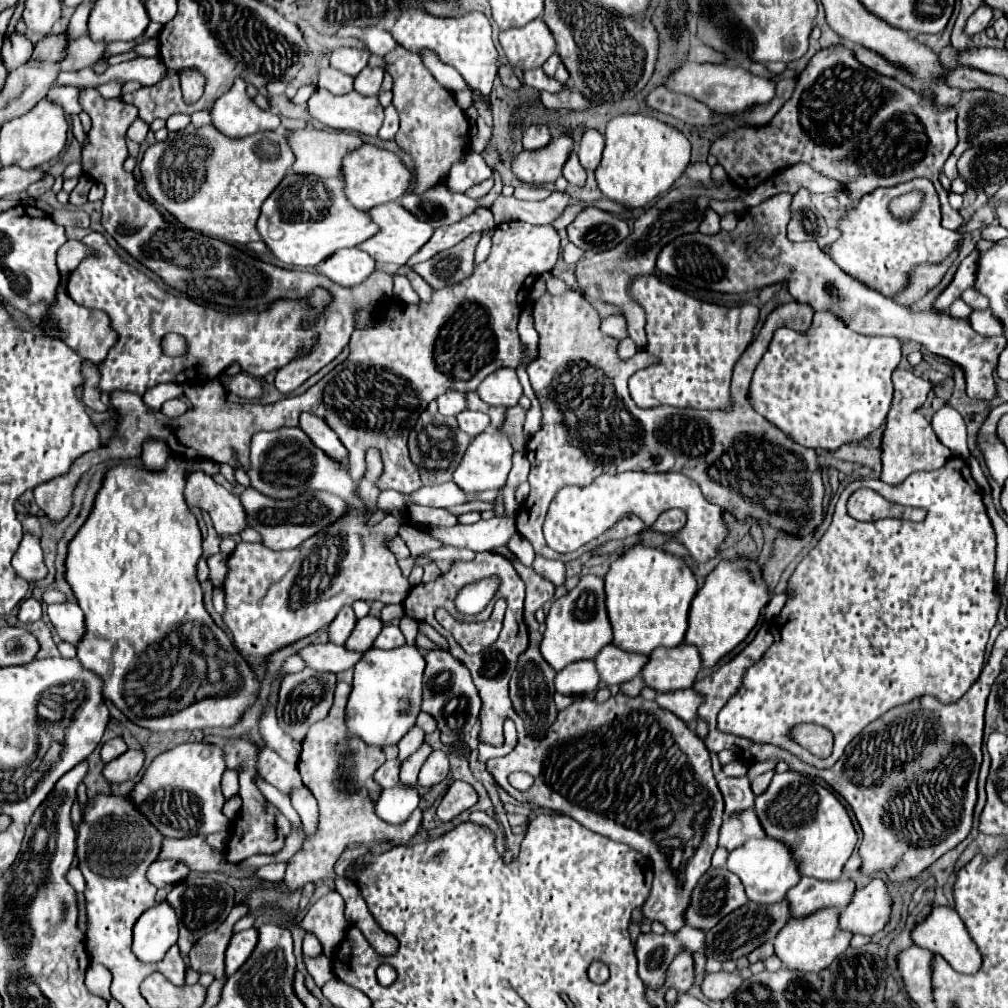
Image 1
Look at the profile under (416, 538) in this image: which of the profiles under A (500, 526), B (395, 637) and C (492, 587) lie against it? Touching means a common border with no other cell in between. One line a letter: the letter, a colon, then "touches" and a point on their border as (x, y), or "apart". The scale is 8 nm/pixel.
A: touches (430, 536)
B: apart
C: apart

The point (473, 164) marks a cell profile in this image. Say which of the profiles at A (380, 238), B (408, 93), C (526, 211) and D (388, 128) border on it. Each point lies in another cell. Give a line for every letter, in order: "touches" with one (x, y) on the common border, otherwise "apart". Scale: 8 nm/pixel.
A: apart
B: touches (454, 163)
C: apart
D: apart

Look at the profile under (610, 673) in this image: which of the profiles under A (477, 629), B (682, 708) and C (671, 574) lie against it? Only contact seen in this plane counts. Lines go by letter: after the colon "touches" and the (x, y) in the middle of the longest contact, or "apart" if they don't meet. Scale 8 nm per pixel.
A: apart
B: apart
C: touches (627, 650)

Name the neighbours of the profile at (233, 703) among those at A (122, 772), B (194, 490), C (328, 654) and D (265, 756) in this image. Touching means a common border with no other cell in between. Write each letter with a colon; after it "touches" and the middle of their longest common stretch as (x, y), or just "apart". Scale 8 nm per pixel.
A: apart
B: touches (183, 492)
C: apart
D: apart

